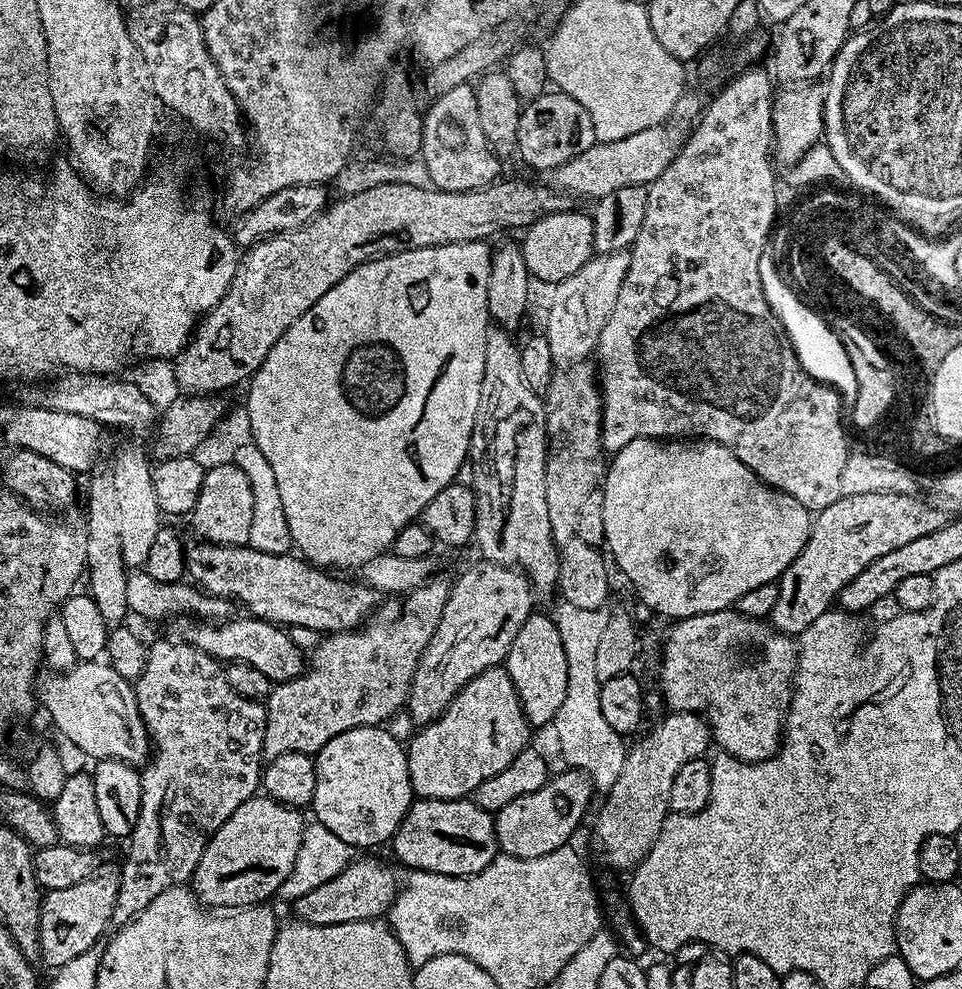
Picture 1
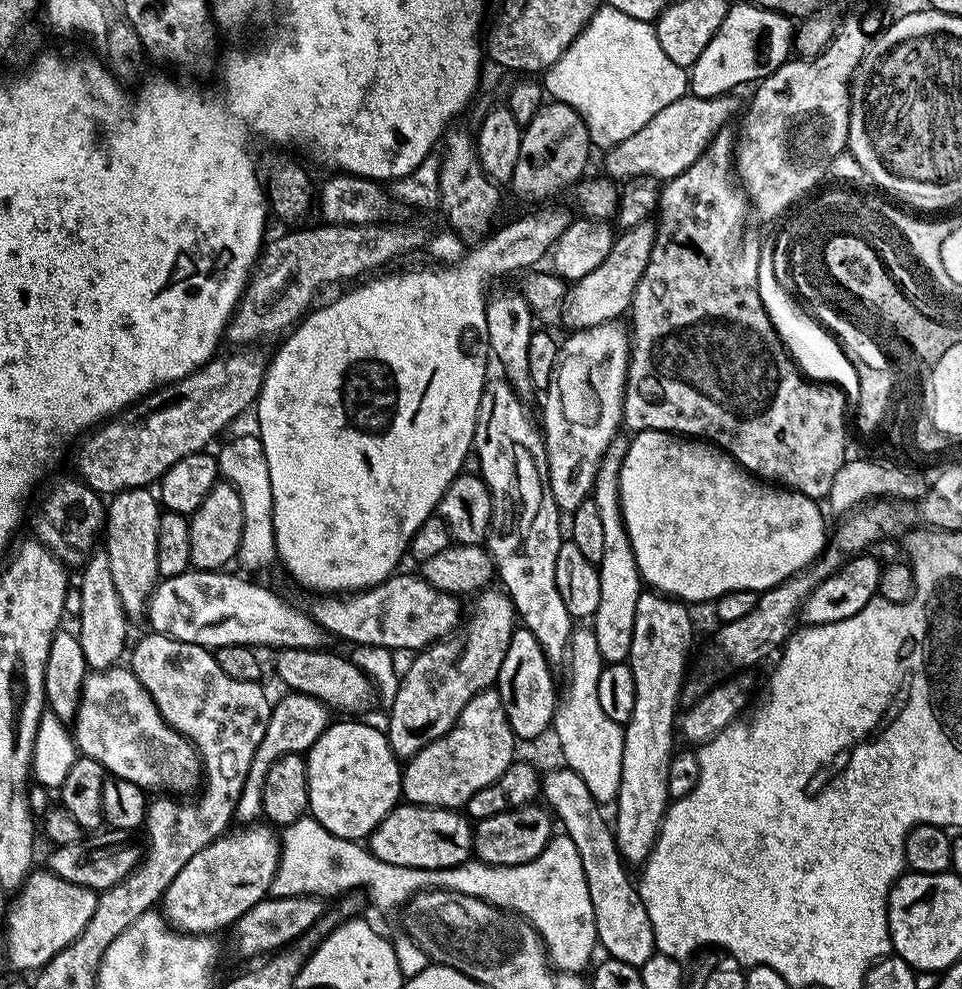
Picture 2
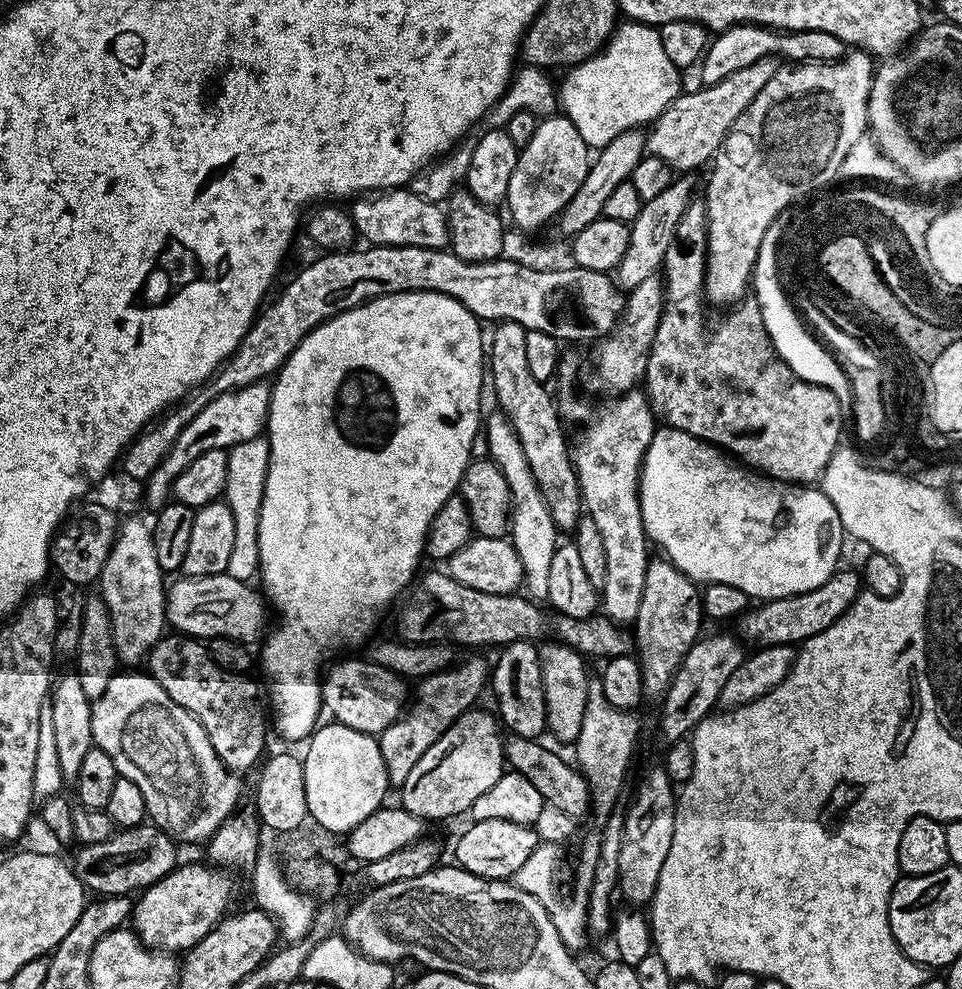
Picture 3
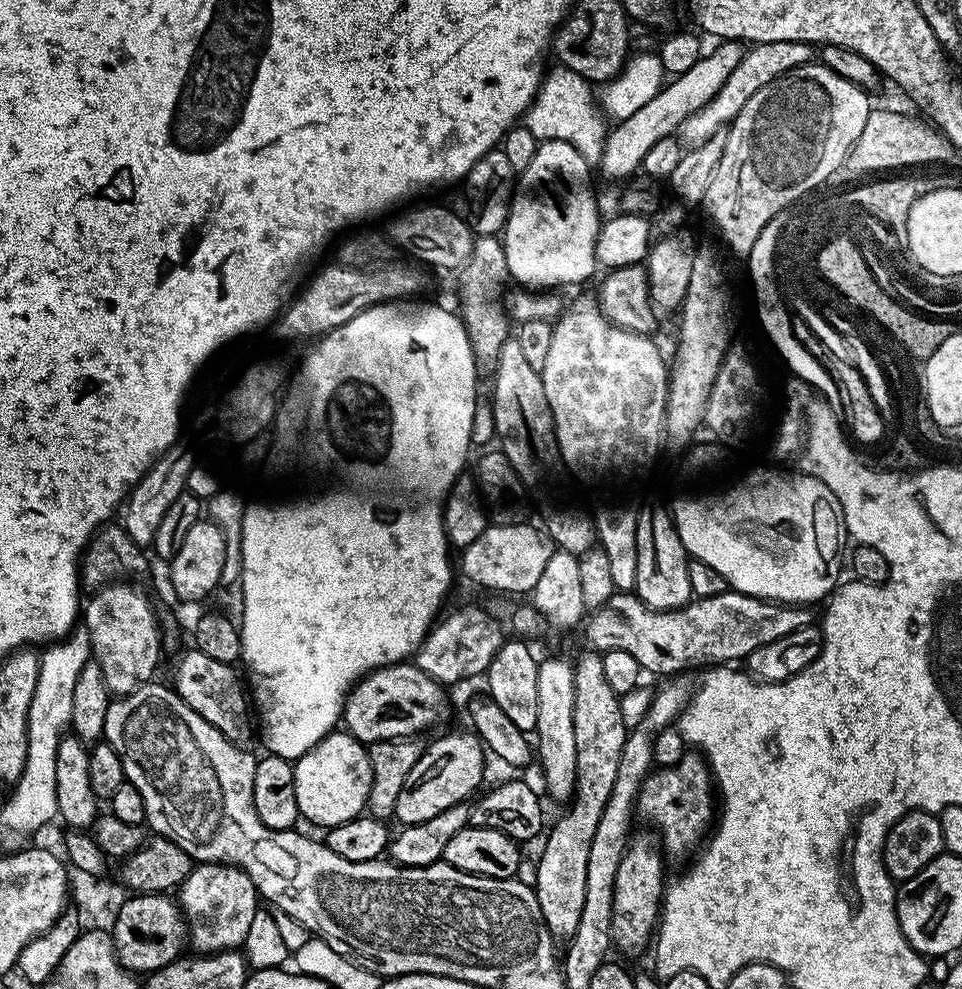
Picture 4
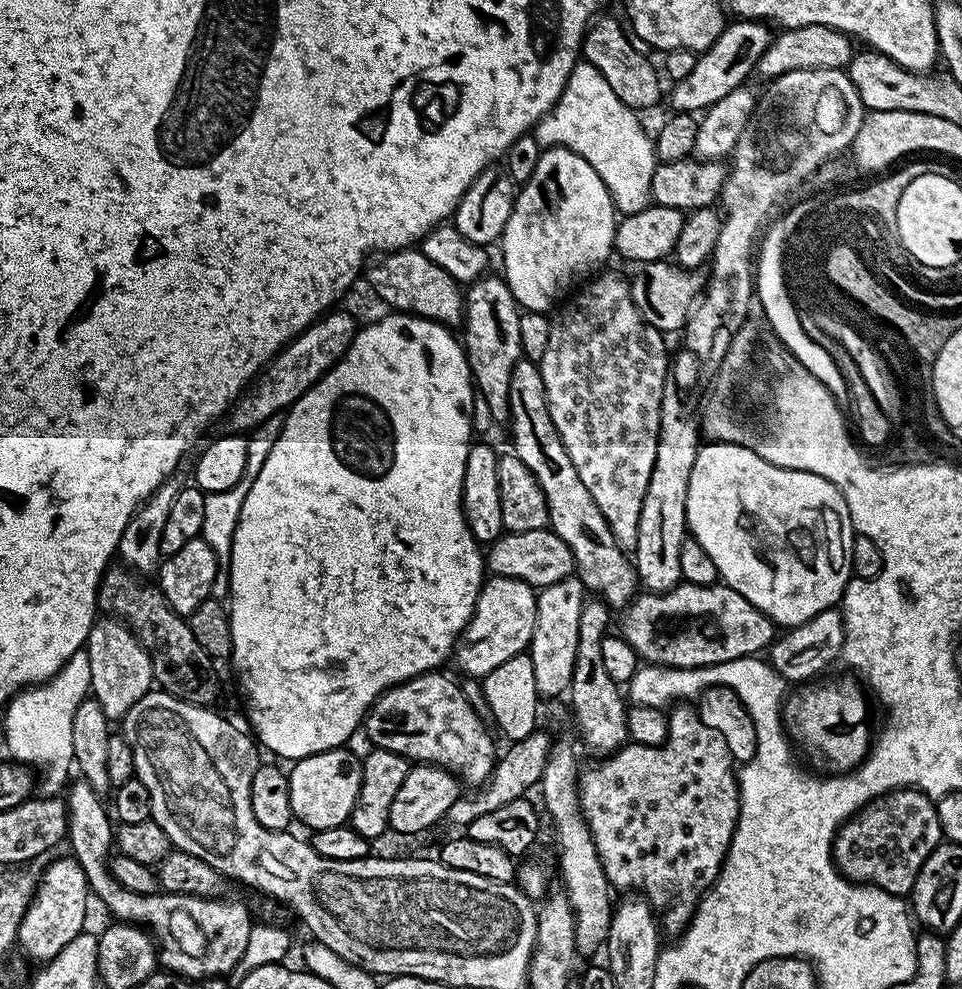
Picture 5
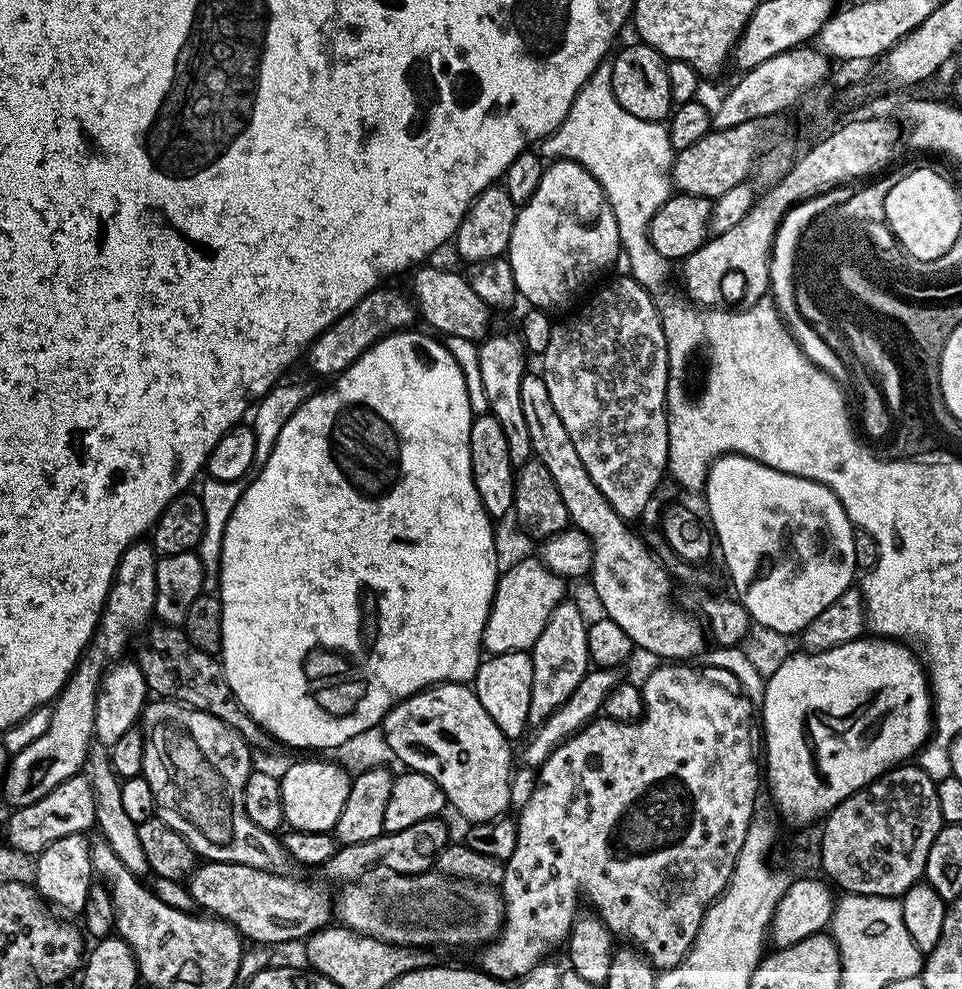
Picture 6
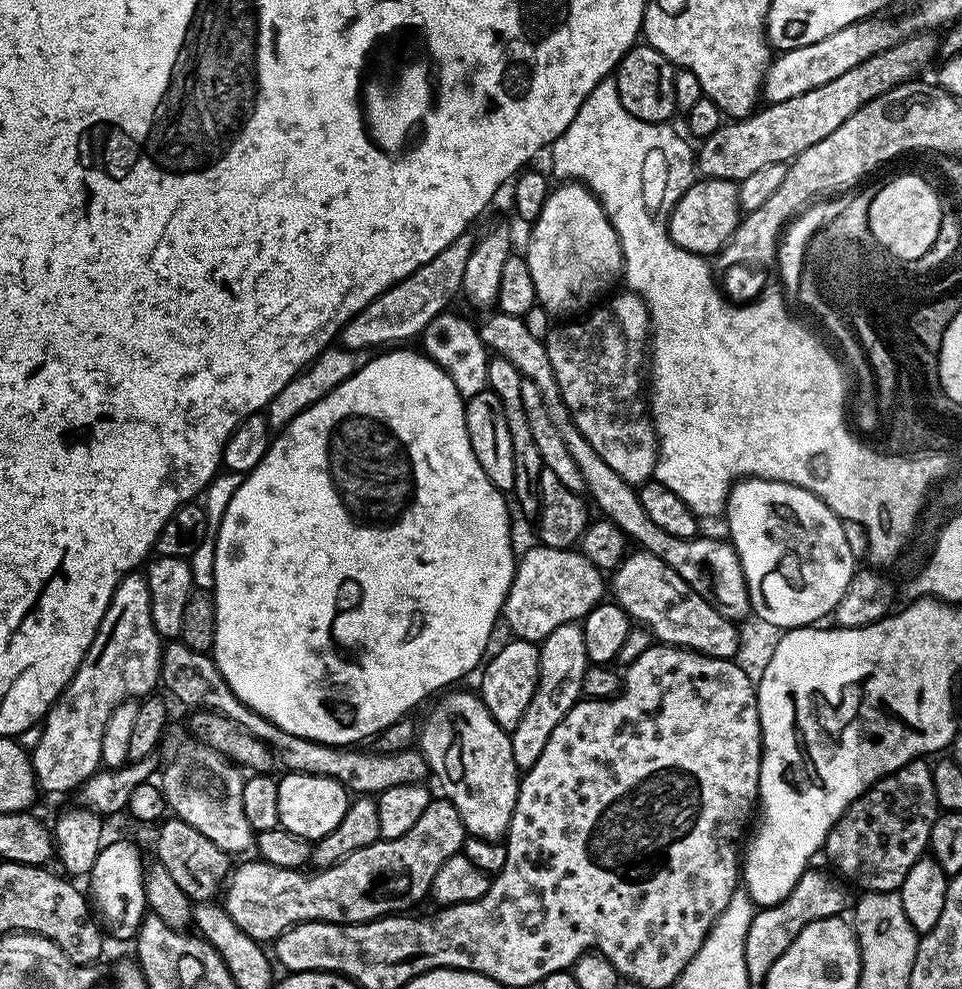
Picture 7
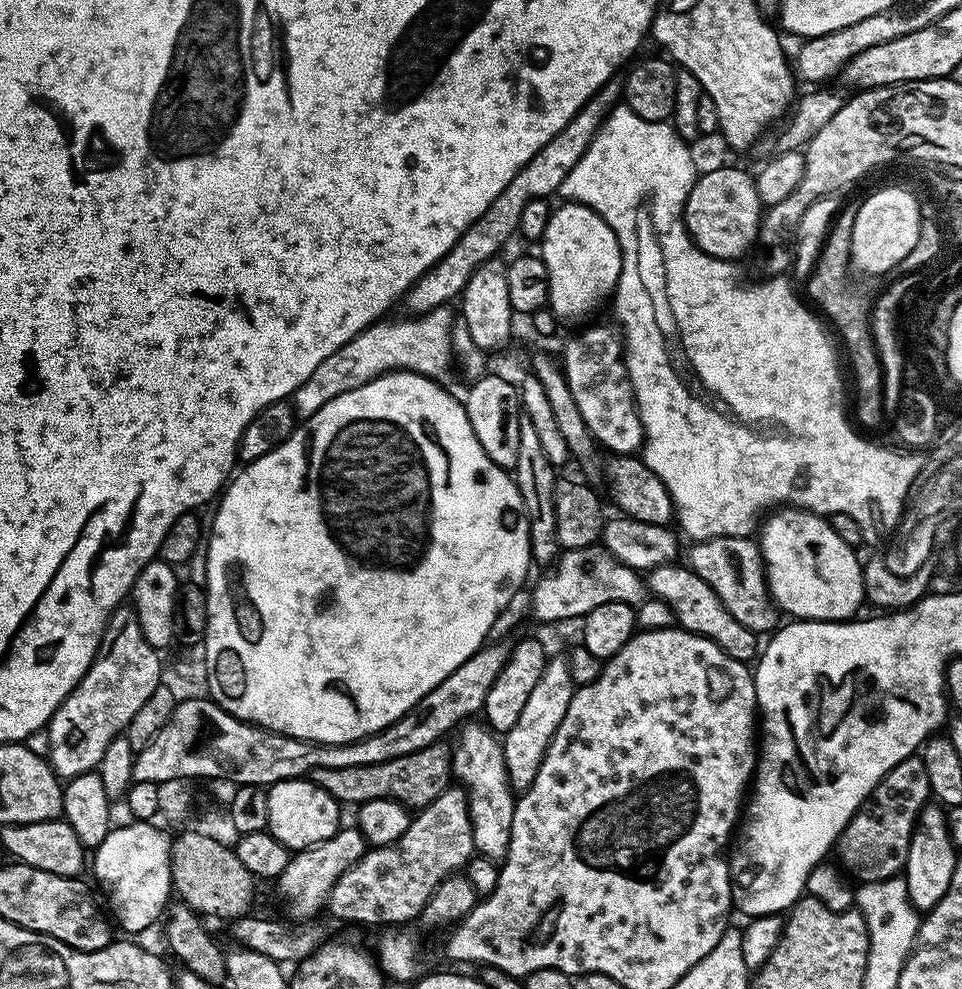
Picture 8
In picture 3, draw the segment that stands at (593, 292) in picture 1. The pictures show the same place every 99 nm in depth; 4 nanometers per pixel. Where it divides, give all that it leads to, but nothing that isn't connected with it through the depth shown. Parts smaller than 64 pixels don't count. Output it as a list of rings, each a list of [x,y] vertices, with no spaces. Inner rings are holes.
[[[684,174],[681,178],[673,179],[669,188],[662,190],[658,198],[643,201],[640,213],[631,221],[628,233],[626,254],[621,258],[620,264],[614,269],[614,279],[623,289],[631,290],[638,286],[638,282],[653,276],[661,267],[668,245],[676,238],[676,227],[682,222],[682,214],[693,203],[691,175]]]

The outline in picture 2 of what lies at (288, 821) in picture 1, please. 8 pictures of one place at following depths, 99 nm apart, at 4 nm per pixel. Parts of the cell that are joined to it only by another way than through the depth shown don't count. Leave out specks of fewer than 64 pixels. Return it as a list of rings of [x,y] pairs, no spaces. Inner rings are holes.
[[[264,822],[244,826],[239,830],[241,832],[229,831],[213,844],[198,850],[198,854],[194,854],[194,858],[190,858],[190,862],[186,862],[182,870],[178,870],[174,882],[170,882],[170,886],[164,891],[162,915],[177,932],[207,936],[217,934],[216,932],[222,931],[223,928],[231,929],[236,920],[242,918],[246,910],[250,910],[250,906],[254,906],[271,893],[274,874],[280,861],[280,842],[277,833],[275,831],[272,833],[273,829]]]

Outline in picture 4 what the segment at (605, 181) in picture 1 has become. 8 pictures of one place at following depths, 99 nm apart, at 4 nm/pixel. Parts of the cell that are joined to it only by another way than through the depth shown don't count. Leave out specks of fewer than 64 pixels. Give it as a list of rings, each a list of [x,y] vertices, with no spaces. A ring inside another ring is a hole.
[[[801,40],[752,44],[745,51],[742,62],[738,62],[738,66],[734,66],[734,74],[730,74],[730,78],[726,78],[726,86],[722,86],[722,90],[718,90],[718,94],[714,94],[714,98],[710,98],[710,102],[706,102],[706,106],[702,106],[702,110],[685,118],[678,129],[679,139],[688,146],[706,142],[713,134],[729,125],[732,119],[740,113],[742,106],[746,106],[746,102],[750,102],[750,98],[754,98],[754,94],[758,94],[758,90],[762,90],[762,86],[774,82],[779,76],[787,76],[789,72],[801,68],[803,64],[813,63],[813,60],[813,45],[804,44]]]

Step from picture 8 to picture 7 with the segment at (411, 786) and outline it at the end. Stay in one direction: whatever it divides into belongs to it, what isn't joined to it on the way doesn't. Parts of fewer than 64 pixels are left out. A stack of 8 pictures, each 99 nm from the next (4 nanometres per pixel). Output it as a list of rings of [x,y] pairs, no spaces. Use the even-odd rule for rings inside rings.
[[[168,642],[163,645],[160,654],[160,684],[169,692],[167,695],[173,701],[181,700],[182,703],[189,704],[189,709],[192,710],[217,712],[222,718],[233,720],[238,726],[254,734],[254,738],[264,741],[271,750],[275,763],[279,767],[281,764],[285,773],[301,772],[322,778],[334,778],[347,788],[349,793],[371,797],[390,790],[390,786],[419,784],[429,779],[428,764],[415,747],[403,748],[400,752],[356,752],[360,750],[320,744],[317,740],[307,740],[274,726],[236,697],[209,653],[195,652],[185,644]]]

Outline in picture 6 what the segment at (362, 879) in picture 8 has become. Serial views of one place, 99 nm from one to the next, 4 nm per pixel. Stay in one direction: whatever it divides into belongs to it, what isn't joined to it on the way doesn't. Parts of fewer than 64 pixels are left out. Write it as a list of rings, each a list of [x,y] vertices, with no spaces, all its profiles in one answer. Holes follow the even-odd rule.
[[[443,819],[417,822],[407,830],[385,832],[383,836],[370,842],[345,844],[337,847],[336,853],[329,858],[326,871],[339,882],[356,882],[367,874],[371,868],[389,868],[389,873],[401,876],[416,876],[419,872],[429,871],[435,865],[438,854],[450,843],[448,828]],[[210,860],[197,863],[191,876],[187,877],[186,887],[197,909],[234,925],[245,941],[253,940],[256,944],[304,942],[320,929],[329,927],[331,920],[328,919],[333,919],[334,904],[318,885],[288,875]]]

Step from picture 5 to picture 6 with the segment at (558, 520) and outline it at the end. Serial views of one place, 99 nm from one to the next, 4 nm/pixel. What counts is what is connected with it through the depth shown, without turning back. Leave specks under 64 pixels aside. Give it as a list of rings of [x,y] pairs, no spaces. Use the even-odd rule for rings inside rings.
[[[526,374],[522,378],[522,411],[530,432],[533,457],[550,470],[558,486],[558,494],[562,494],[562,502],[566,502],[569,521],[592,540],[590,581],[596,591],[596,600],[604,611],[601,613],[618,622],[639,651],[641,648],[652,656],[661,656],[661,661],[688,662],[691,656],[700,651],[703,653],[704,640],[706,644],[703,623],[695,615],[687,616],[672,605],[674,580],[667,567],[648,553],[647,546],[628,529],[631,528],[629,521],[618,515],[610,502],[606,502],[602,490],[598,490],[590,474],[586,474],[586,466],[582,466],[582,458],[578,458],[578,450],[574,450],[570,434],[566,434],[566,426],[562,426],[562,418],[558,418],[554,402],[550,402],[543,375]]]

